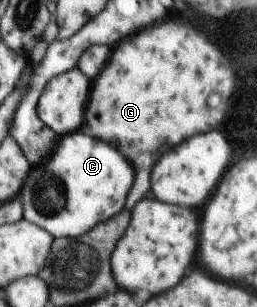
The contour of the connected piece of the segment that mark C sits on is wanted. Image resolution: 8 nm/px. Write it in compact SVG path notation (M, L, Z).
M84 131L61 136L59 141L54 155L44 161L44 167L32 167L18 199L22 202L24 220L45 229L54 238L79 238L125 209L129 191L134 185L134 169L118 151L110 149L106 143L100 143L92 135L88 137Z

